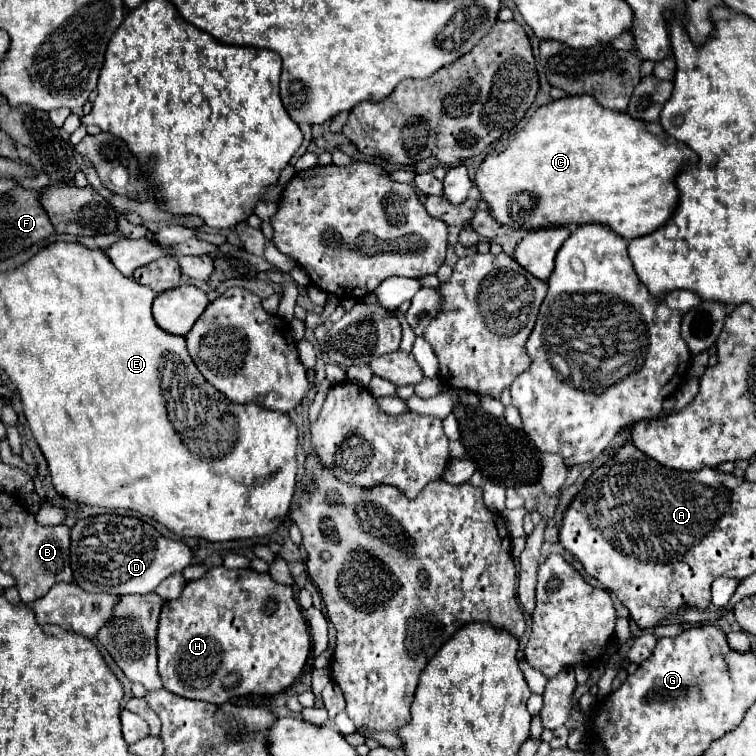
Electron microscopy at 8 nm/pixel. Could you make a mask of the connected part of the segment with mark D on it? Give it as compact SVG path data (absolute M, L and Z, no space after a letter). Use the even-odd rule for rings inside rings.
M101 514L79 518L71 528L71 568L75 582L87 592L149 594L165 578L191 566L193 552L187 544L171 540L151 524L133 516Z

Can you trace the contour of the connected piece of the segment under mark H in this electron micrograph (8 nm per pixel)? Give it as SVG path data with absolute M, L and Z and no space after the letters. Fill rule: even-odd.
M215 566L201 580L187 582L175 602L161 608L157 626L157 658L163 688L191 700L223 704L245 694L279 694L301 674L311 650L311 636L289 584L275 582L269 574L253 570L227 576L227 568Z

